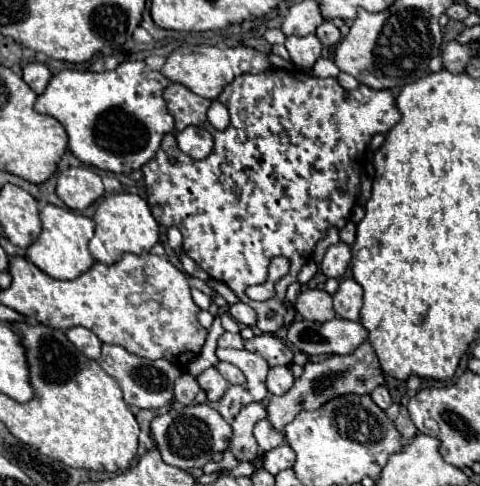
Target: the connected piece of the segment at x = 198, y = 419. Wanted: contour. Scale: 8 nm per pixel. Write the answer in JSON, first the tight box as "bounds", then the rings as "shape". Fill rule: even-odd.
{"bounds":[150,403,232,469],"shape":[[[198,403],[188,407],[170,407],[166,413],[154,417],[150,423],[150,435],[166,465],[178,469],[202,469],[212,461],[214,453],[224,453],[228,449],[232,427],[216,409],[206,403]]]}

